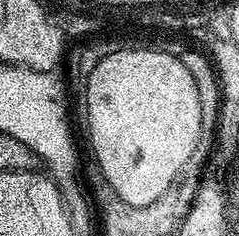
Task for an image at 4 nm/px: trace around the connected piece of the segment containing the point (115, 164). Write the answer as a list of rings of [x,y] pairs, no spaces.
[[[150,51],[147,55],[121,59],[115,56],[112,60],[106,58],[103,66],[96,67],[98,70],[94,70],[94,78],[90,78],[90,100],[84,105],[86,122],[90,125],[90,146],[94,149],[93,161],[104,172],[108,184],[112,184],[112,188],[120,196],[120,200],[133,206],[147,206],[164,195],[168,186],[176,180],[180,168],[188,162],[192,148],[196,148],[196,140],[200,140],[202,121],[200,120],[200,96],[196,96],[196,84],[193,82],[191,74],[188,73],[188,68],[184,68],[184,64],[180,64],[178,57],[164,52]]]

